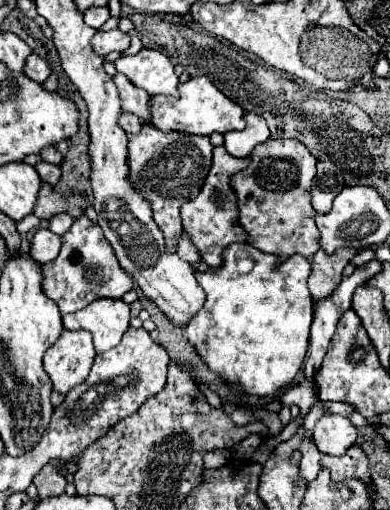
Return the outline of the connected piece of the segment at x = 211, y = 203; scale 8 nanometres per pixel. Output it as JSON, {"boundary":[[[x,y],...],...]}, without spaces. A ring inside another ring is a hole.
{"boundary":[[[224,146],[214,148],[214,160],[210,174],[206,176],[206,182],[200,190],[200,194],[186,202],[182,206],[182,226],[190,234],[194,246],[198,248],[202,260],[210,266],[216,268],[222,262],[222,250],[232,244],[232,242],[246,242],[246,232],[238,224],[238,210],[236,210],[236,194],[230,186],[230,176],[236,174],[238,170],[248,166],[248,158],[234,158],[226,152]]]}

